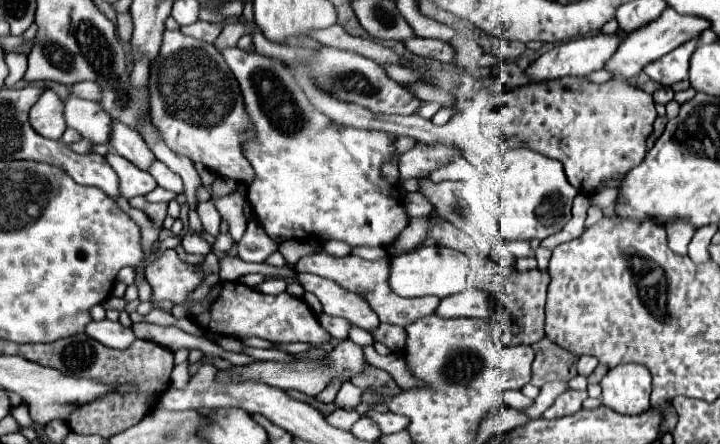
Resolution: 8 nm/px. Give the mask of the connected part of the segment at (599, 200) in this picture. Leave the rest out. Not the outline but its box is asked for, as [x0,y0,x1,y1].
[591,188,619,208]

